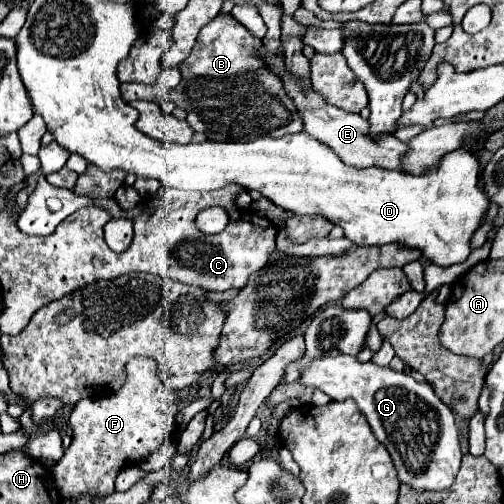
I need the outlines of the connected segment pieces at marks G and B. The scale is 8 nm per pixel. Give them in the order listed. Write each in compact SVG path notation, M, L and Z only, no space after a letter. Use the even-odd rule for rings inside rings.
M350 355L314 359L300 383L324 391L332 401L354 399L376 439L392 455L402 483L416 491L444 491L454 483L462 457L458 427L454 413L434 393L432 383L418 381L410 373L380 367L372 361L360 363Z
M220 13L208 25L204 25L204 29L198 33L192 53L178 67L182 75L178 87L168 95L168 99L172 99L180 109L188 113L186 121L192 125L194 131L204 133L208 139L214 141L252 141L258 137L282 137L302 131L302 121L292 99L280 85L282 81L256 55L260 45L262 41L252 37L250 31L232 15Z

